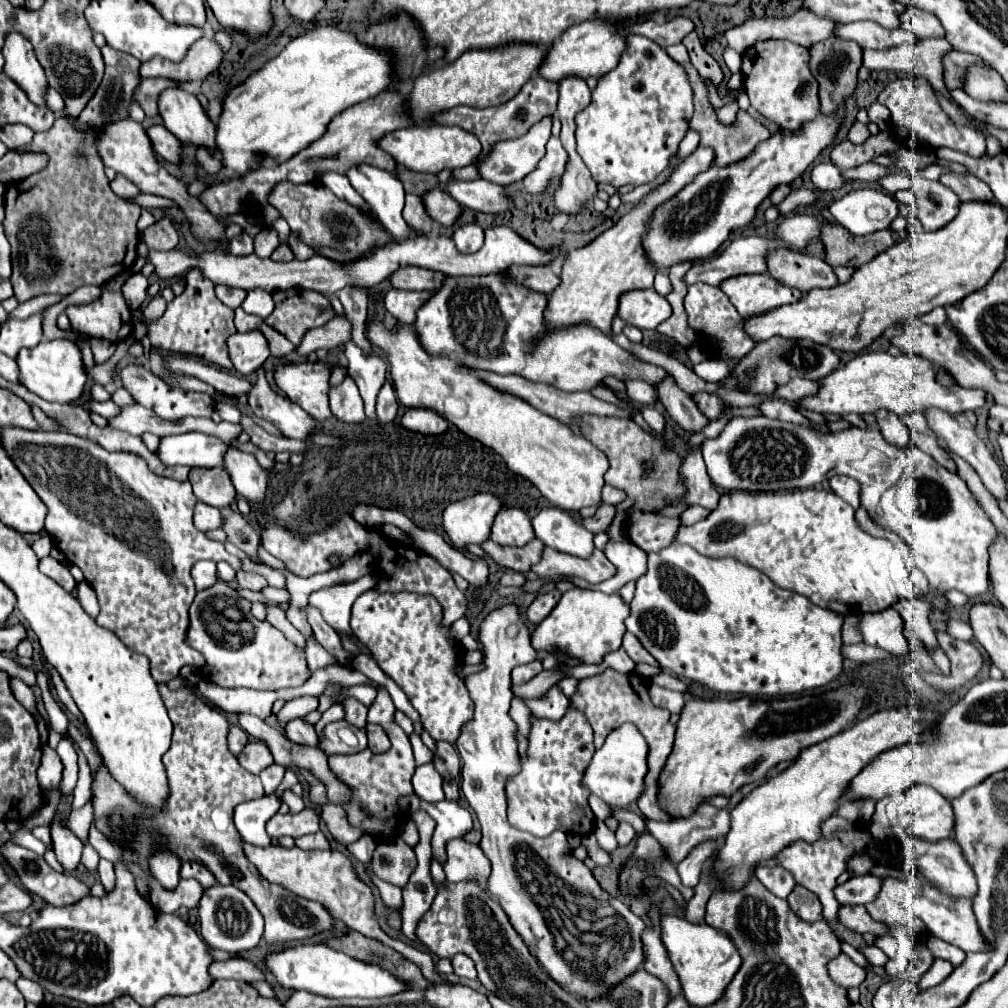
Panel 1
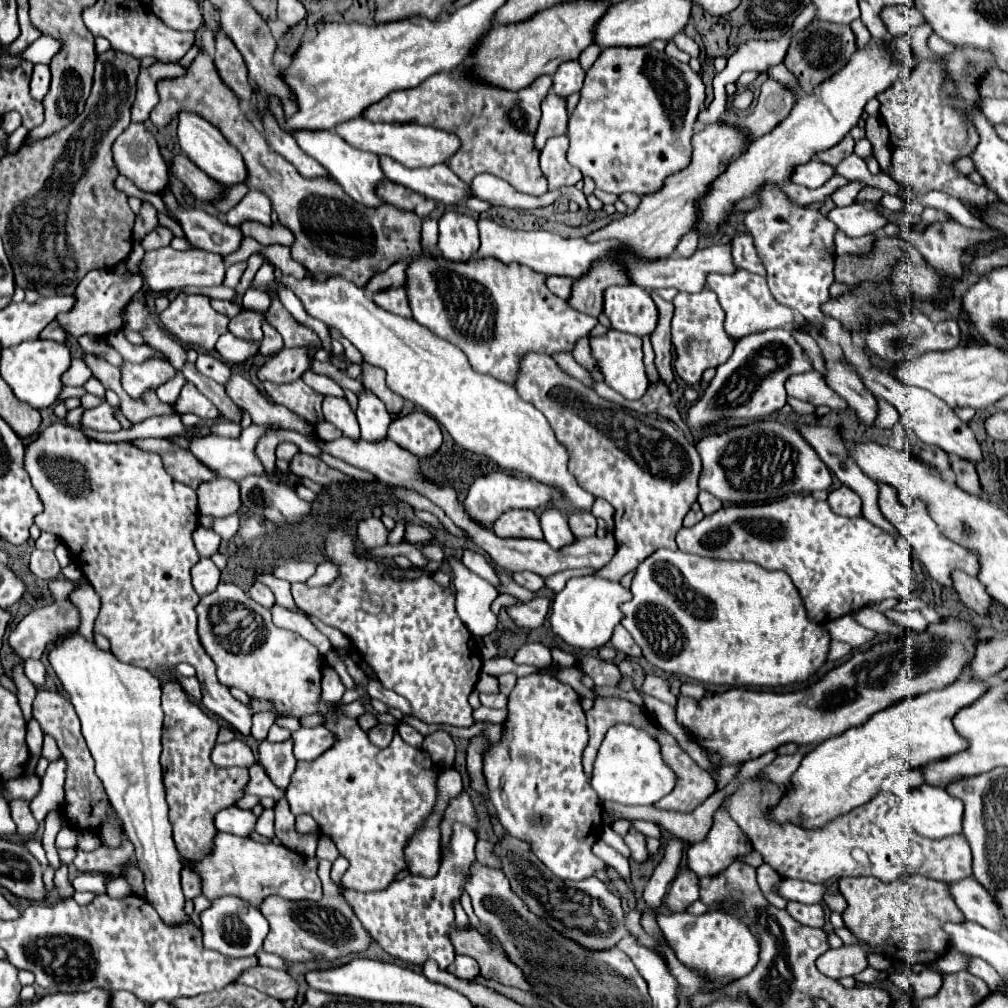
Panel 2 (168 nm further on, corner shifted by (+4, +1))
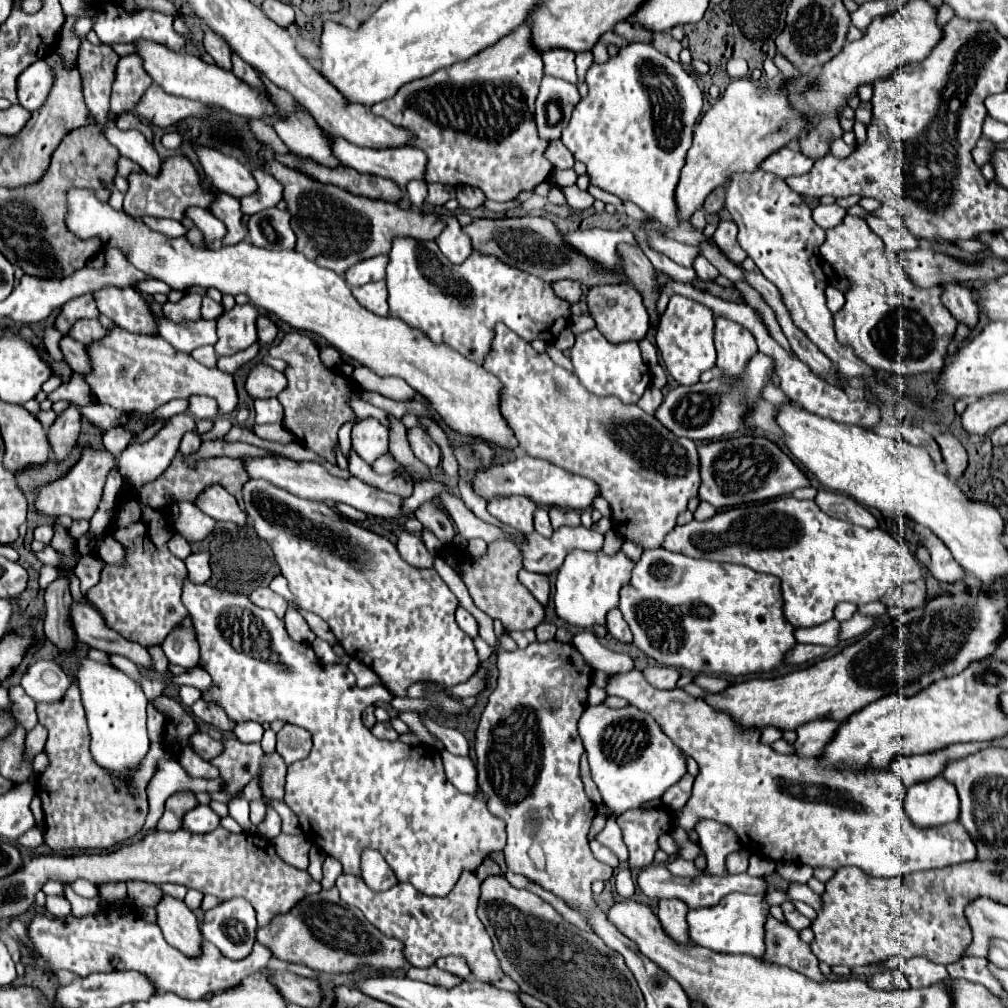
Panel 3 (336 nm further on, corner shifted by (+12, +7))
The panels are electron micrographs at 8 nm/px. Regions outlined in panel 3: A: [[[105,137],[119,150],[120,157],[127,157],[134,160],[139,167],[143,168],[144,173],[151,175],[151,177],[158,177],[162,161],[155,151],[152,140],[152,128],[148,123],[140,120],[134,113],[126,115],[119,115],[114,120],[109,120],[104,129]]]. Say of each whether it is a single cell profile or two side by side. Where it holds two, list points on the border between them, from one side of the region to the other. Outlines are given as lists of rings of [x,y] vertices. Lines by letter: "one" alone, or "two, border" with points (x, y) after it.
A: two, border (113, 120), (120, 129), (136, 129), (150, 142)

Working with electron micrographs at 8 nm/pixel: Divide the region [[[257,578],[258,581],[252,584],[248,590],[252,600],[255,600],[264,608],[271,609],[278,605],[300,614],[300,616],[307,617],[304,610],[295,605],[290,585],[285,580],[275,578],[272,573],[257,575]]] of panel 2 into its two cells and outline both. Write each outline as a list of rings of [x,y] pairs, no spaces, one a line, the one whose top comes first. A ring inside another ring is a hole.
[[[272,573],[257,575],[258,581],[266,584],[275,595],[276,605],[285,608],[286,610],[307,617],[303,609],[295,605],[294,598],[291,593],[290,585],[285,580],[275,578]]]
[[[256,581],[252,584],[248,593],[251,595],[252,600],[261,604],[264,608],[271,609],[276,605],[273,591],[266,584],[261,583],[261,581]]]

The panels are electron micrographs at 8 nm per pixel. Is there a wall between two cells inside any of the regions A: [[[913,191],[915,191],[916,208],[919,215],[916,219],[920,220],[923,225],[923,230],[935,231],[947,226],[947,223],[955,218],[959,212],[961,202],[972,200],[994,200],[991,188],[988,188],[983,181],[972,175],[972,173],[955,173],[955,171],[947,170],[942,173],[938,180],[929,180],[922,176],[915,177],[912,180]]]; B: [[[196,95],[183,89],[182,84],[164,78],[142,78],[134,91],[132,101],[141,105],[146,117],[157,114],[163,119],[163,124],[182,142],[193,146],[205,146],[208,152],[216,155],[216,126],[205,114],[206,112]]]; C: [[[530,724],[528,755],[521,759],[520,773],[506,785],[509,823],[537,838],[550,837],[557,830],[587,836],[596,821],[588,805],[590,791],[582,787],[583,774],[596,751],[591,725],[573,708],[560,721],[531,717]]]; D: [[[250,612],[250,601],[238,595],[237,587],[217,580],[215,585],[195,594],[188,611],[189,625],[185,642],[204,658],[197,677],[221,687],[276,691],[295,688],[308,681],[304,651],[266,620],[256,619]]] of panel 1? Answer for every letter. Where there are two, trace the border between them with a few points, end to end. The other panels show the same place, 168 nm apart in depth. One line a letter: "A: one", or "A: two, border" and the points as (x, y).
A: two, border (937, 180), (948, 187), (961, 201)
B: two, border (177, 85), (165, 88), (158, 95), (156, 101), (158, 113)
C: one
D: one

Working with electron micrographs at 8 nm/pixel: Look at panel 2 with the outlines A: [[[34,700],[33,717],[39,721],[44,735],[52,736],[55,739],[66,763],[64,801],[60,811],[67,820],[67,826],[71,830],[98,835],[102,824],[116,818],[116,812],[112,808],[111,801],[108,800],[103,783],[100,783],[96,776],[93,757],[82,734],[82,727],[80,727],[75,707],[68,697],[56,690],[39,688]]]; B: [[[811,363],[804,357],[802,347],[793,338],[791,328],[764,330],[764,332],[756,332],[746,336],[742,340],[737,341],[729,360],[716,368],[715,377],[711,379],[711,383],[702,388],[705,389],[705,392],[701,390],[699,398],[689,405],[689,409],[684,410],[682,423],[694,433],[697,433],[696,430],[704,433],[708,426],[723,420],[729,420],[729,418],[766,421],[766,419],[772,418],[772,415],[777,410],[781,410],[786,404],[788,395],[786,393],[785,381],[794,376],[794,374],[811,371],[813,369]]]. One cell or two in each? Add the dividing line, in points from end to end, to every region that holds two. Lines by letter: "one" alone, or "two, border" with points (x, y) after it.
A: one
B: one

